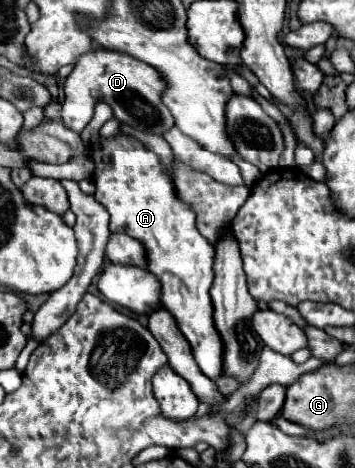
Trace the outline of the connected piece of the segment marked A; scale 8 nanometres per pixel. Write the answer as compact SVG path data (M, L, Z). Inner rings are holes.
M115 135L101 139L99 149L93 151L89 159L95 163L95 199L109 211L111 231L127 233L143 243L147 251L147 271L161 283L161 303L171 311L189 341L201 373L209 379L221 377L223 343L213 325L213 303L209 297L213 283L213 247L197 231L193 209L179 199L159 155L143 147L135 137ZM141 163L145 163L145 169L139 169Z

